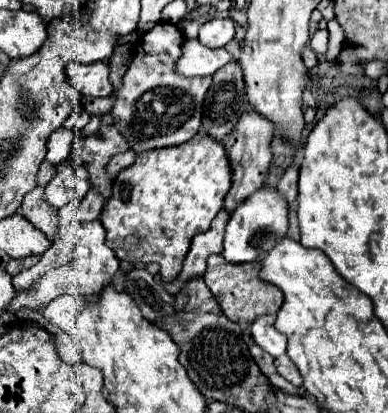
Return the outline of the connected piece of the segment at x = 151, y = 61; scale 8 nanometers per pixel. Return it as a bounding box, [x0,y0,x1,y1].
[111,23,211,153]

